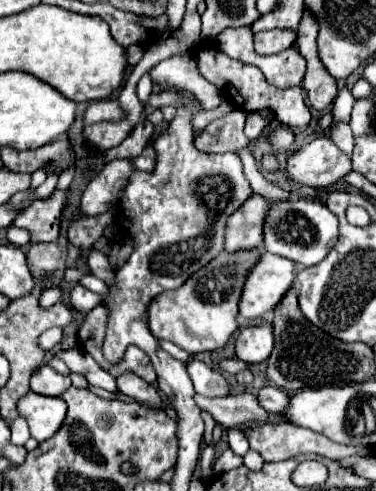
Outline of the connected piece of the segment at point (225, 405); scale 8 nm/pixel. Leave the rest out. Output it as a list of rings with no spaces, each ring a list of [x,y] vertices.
[[[194,394],[194,402],[224,428],[232,426],[232,422],[244,422],[244,418],[260,418],[260,414],[268,414],[266,410],[260,410],[260,404],[252,394],[230,394],[228,398],[204,398]]]

